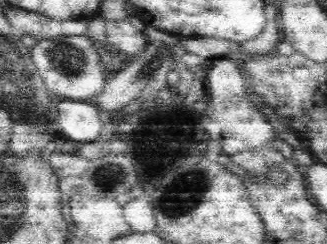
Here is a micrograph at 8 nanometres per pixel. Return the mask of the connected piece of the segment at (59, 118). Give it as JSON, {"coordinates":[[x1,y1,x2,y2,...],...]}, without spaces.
{"coordinates":[[61,101,56,108,53,131,77,143,95,142,102,129,99,108,93,102]]}

